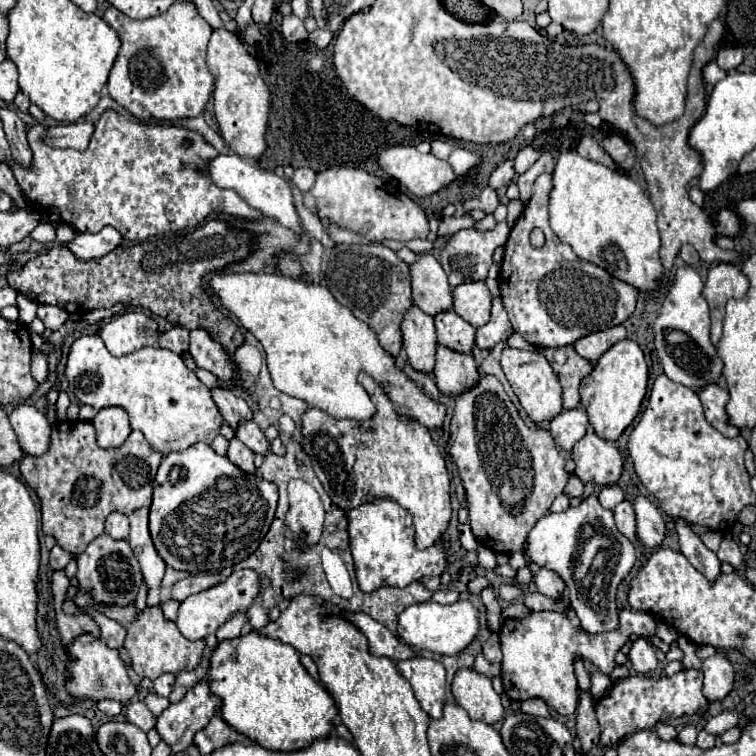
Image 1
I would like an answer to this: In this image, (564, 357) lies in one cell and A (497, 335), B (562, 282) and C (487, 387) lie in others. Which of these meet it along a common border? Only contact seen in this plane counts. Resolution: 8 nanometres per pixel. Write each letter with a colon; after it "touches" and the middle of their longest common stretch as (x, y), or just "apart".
A: apart
B: touches (557, 347)
C: apart

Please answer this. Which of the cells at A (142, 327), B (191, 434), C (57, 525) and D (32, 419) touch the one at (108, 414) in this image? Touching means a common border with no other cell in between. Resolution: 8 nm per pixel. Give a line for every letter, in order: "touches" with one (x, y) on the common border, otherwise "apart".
A: apart
B: touches (120, 407)
C: touches (105, 447)
D: apart

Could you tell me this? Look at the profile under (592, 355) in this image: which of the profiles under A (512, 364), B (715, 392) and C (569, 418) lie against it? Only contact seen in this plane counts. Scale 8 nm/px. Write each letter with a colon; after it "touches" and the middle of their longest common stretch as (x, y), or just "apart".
A: apart
B: apart
C: apart

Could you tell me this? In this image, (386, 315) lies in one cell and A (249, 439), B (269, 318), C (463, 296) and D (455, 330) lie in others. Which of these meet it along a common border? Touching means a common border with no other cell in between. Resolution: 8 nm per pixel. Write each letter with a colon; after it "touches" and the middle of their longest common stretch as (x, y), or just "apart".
A: apart
B: touches (361, 320)
C: apart
D: apart

